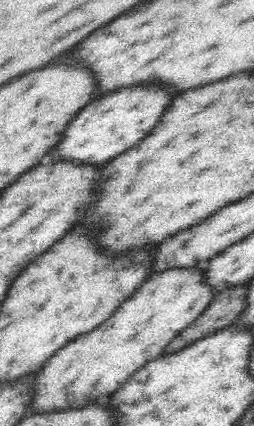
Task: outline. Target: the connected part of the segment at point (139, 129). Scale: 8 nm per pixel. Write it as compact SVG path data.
M147 86L127 88L95 100L77 112L75 120L69 124L69 128L65 128L65 136L61 136L57 148L53 148L49 160L65 160L77 165L106 165L121 152L137 146L149 134L149 130L161 118L169 100L171 98L165 92Z

